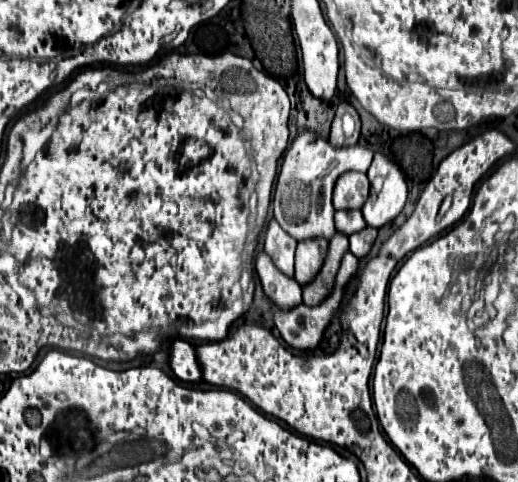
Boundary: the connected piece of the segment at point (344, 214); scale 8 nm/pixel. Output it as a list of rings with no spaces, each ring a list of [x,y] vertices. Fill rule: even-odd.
[[[339,210],[335,212],[335,228],[339,232],[343,232],[345,236],[351,236],[351,234],[357,234],[365,228],[365,220],[363,220],[363,214],[359,210]]]

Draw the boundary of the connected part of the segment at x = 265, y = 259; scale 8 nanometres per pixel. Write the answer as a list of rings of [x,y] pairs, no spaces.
[[[265,252],[257,254],[255,270],[259,274],[259,280],[263,284],[265,294],[271,298],[271,302],[277,308],[295,308],[295,304],[301,304],[301,286],[295,282],[295,278],[285,276],[275,268],[271,258]]]

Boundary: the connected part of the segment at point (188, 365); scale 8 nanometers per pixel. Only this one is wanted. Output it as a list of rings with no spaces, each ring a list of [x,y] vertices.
[[[175,340],[171,346],[171,368],[183,382],[201,382],[199,360],[195,360],[195,346],[185,340]]]

